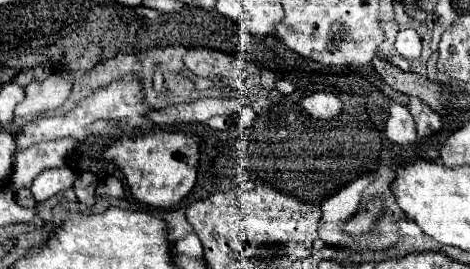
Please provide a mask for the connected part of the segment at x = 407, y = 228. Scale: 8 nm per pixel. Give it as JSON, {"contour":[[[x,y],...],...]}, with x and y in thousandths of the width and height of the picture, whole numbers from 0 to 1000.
{"contour":[[[840,822],[840,844],[845,844],[845,859],[853,866],[853,874],[866,874],[866,881],[900,881],[904,866],[879,829],[879,822]]]}

